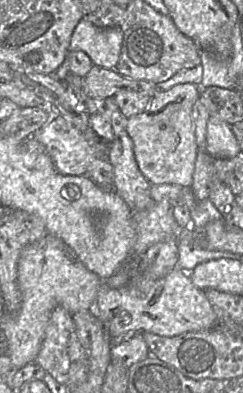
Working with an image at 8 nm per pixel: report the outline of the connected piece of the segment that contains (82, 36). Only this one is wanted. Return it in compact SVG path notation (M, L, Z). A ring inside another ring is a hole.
M82 19L72 33L69 50L85 52L98 67L115 69L122 44L123 32L119 26L100 28Z

